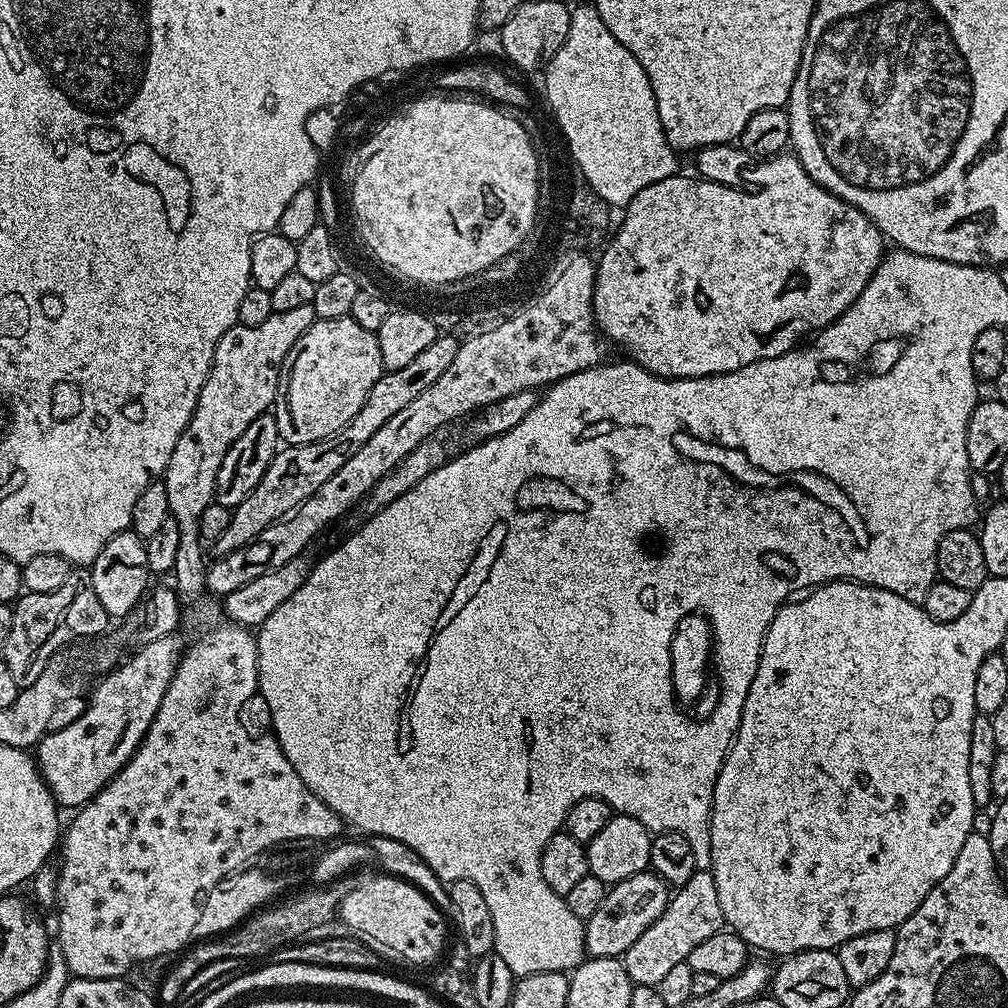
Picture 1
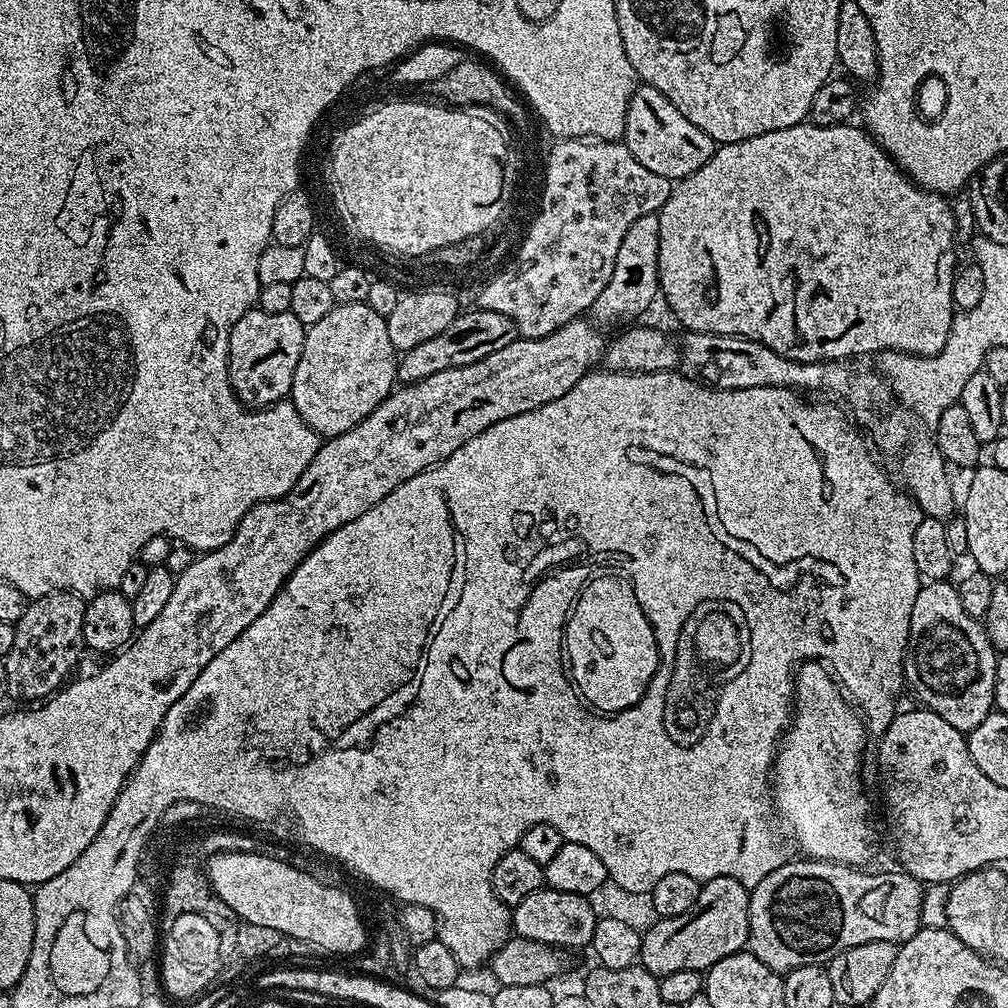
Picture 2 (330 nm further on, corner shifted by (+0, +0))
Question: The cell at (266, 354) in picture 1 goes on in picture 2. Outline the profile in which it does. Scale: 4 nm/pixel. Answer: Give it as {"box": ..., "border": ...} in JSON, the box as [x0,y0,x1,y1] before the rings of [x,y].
{"box":[228,306,306,410],"border":[[[256,306],[251,312],[238,318],[236,325],[228,331],[228,380],[232,384],[232,393],[240,399],[241,404],[252,410],[270,408],[291,393],[294,370],[302,354],[305,331],[306,325],[298,322],[298,318],[294,318],[292,312],[266,314]]]}

